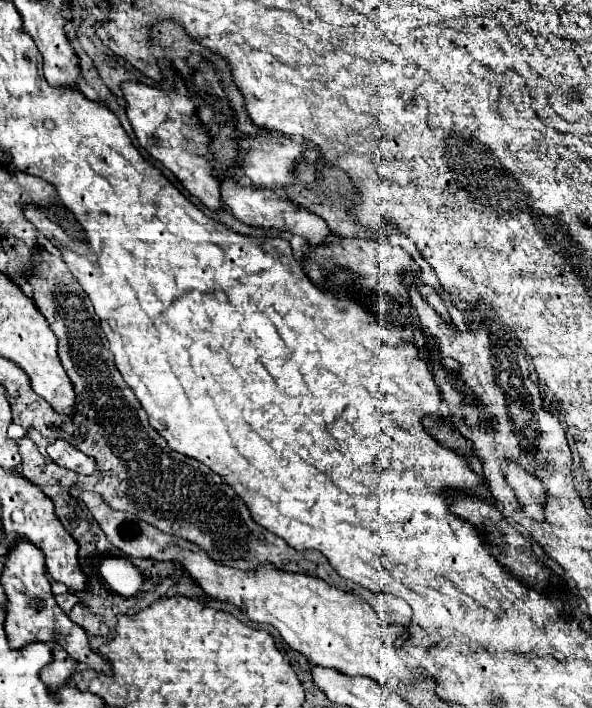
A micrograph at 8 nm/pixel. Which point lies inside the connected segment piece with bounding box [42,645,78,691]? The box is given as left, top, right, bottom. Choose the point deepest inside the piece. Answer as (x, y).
(58, 672)

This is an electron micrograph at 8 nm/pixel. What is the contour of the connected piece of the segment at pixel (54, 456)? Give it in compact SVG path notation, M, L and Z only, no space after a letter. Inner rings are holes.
M56 439L52 445L48 445L46 453L56 465L70 469L78 475L92 475L96 469L96 463L92 457L84 455L82 451L78 451L76 447L72 447L68 441L62 441L62 439Z

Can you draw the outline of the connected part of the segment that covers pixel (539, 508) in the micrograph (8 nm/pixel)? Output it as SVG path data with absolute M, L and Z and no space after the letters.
M504 463L502 471L506 475L506 481L512 483L512 489L516 491L516 497L520 499L520 505L524 507L526 515L530 515L536 521L544 521L546 493L542 483L510 463Z

